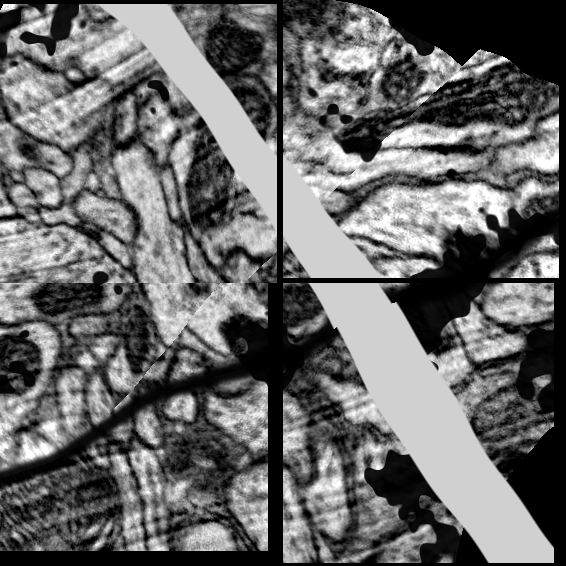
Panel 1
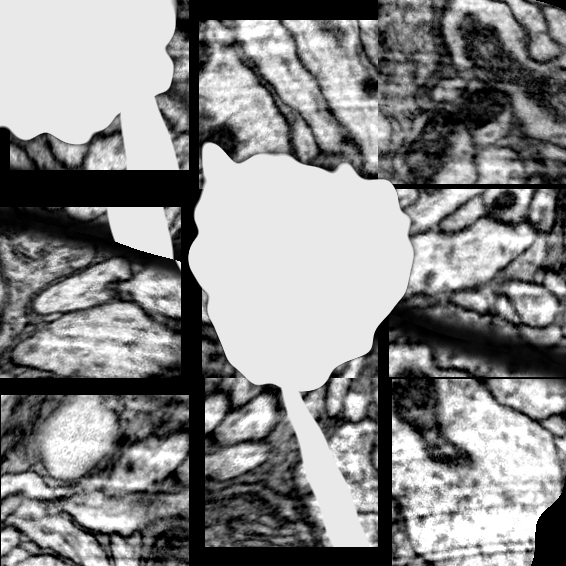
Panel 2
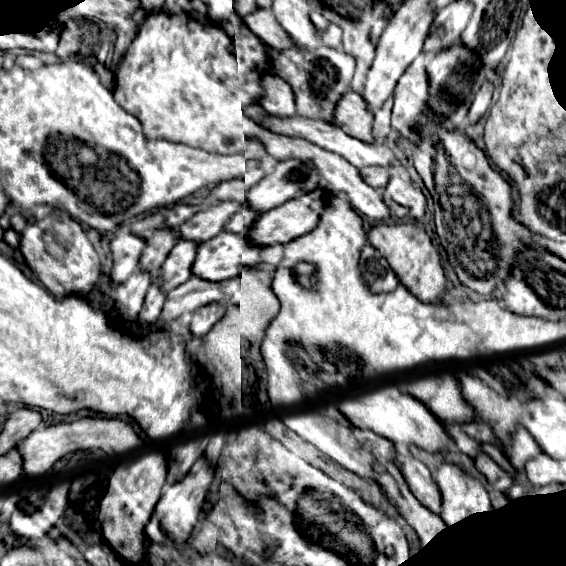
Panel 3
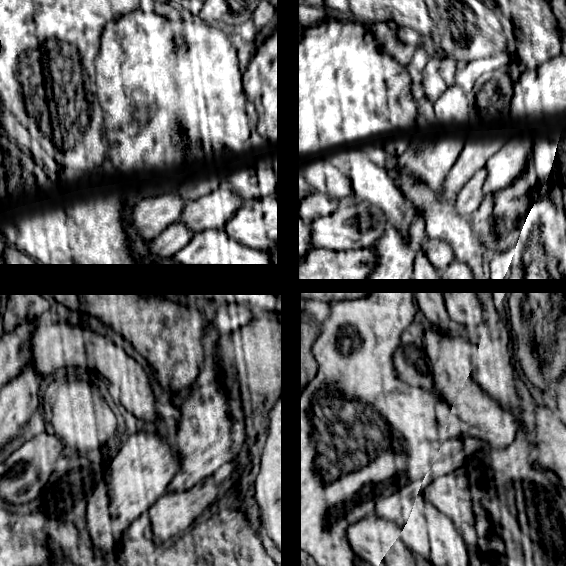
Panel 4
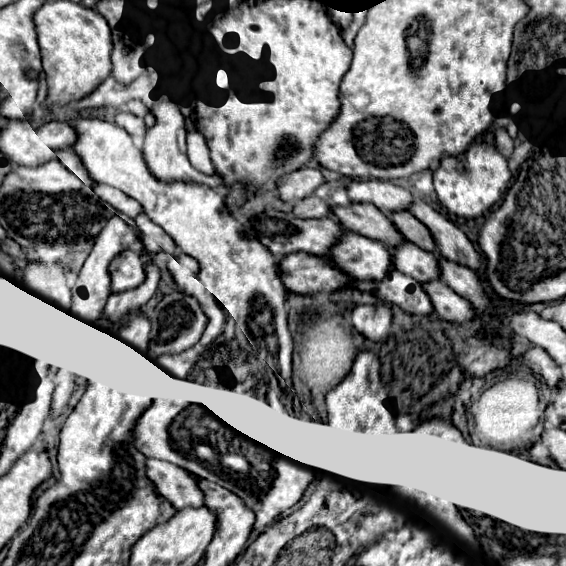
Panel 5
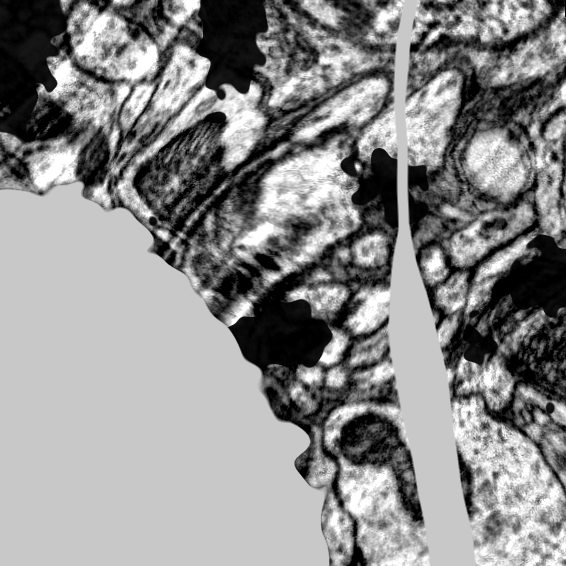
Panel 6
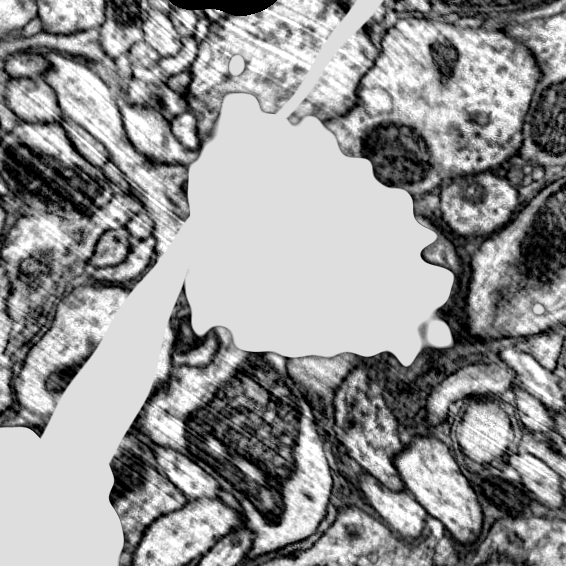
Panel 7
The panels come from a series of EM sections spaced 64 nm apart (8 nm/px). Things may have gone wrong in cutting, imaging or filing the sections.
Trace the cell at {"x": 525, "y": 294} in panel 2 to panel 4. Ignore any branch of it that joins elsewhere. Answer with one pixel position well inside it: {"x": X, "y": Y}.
{"x": 435, "y": 162}

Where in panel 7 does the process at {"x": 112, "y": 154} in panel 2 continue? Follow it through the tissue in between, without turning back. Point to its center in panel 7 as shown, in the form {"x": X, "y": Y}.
{"x": 193, "y": 482}

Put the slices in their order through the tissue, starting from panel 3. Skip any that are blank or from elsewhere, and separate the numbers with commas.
3, 4, 7, 5, 1, 6, 2

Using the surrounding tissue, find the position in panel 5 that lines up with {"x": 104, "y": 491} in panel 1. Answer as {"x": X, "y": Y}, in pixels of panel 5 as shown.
{"x": 506, "y": 280}

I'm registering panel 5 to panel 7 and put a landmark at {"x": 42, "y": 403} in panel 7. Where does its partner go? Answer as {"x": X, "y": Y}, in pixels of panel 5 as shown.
{"x": 90, "y": 469}

